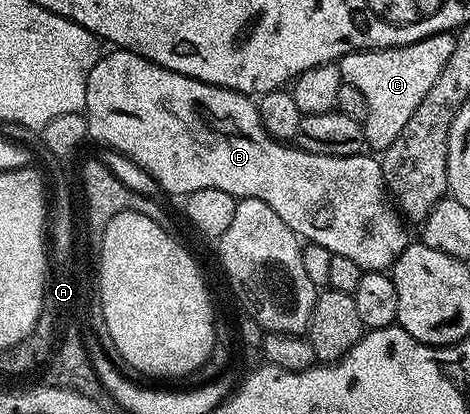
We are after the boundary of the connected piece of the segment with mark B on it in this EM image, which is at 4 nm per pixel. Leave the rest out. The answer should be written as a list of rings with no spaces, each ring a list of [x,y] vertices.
[[[110,49],[98,60],[98,63],[92,69],[92,73],[88,73],[84,114],[86,129],[91,140],[95,139],[96,142],[103,143],[104,146],[111,147],[112,150],[119,151],[122,155],[127,155],[136,166],[143,167],[170,195],[185,197],[196,193],[196,189],[224,189],[224,193],[234,196],[237,200],[259,199],[267,203],[278,214],[280,221],[284,221],[284,225],[291,227],[295,235],[301,237],[306,243],[324,245],[324,249],[328,249],[333,255],[349,257],[351,261],[356,261],[356,265],[362,267],[363,272],[386,271],[393,268],[394,263],[400,257],[400,253],[406,247],[408,236],[406,236],[405,229],[402,228],[403,220],[396,214],[395,204],[386,190],[381,162],[373,154],[363,153],[361,155],[349,155],[348,157],[328,157],[320,153],[305,151],[296,145],[287,145],[283,140],[276,139],[266,132],[266,126],[260,121],[257,102],[251,96],[241,95],[239,91],[233,91],[227,87],[217,87],[211,83],[205,83],[199,79],[176,73],[172,69],[164,69],[131,51]]]

